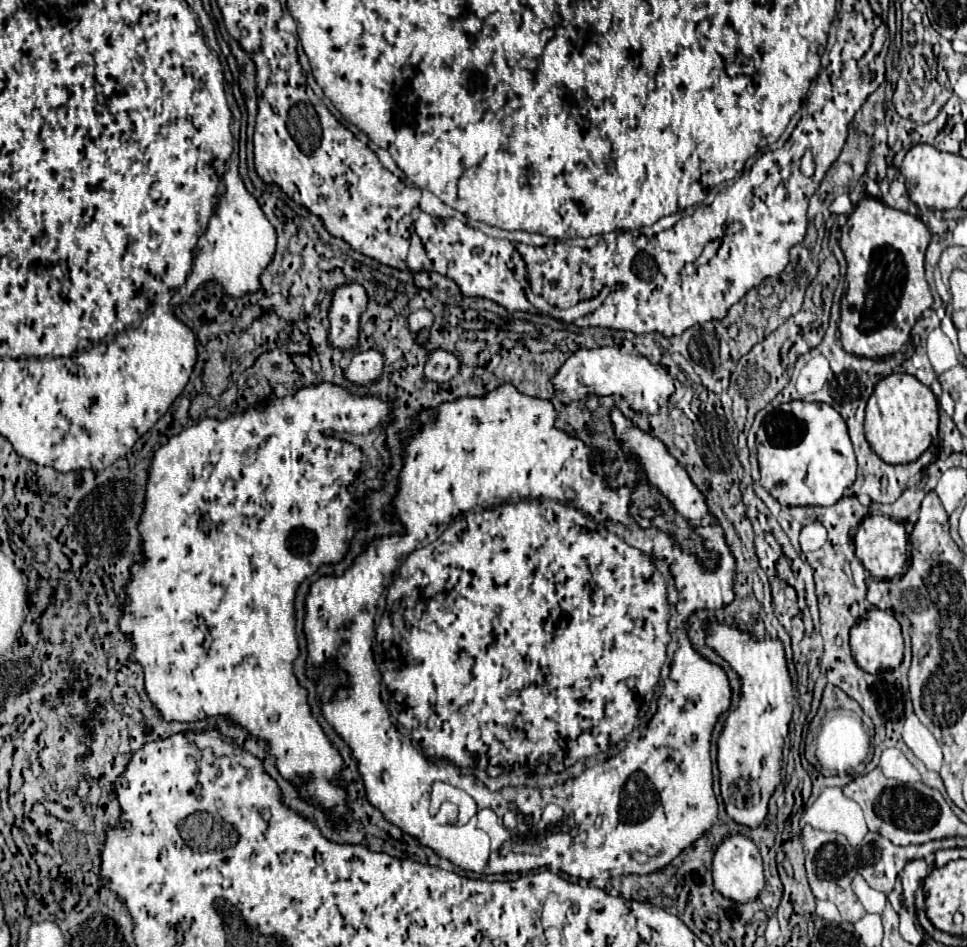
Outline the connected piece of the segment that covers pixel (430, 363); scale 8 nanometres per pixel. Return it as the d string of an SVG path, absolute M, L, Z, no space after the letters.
M444 349L430 351L430 357L424 367L424 375L437 383L447 383L460 371L460 359Z

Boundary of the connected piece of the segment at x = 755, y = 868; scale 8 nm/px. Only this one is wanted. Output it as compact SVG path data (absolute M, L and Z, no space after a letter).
M732 835L716 849L714 863L712 863L712 873L714 873L714 887L724 897L728 897L736 903L756 901L760 891L764 889L764 871L762 871L760 851L754 845L754 841L744 837L744 835Z

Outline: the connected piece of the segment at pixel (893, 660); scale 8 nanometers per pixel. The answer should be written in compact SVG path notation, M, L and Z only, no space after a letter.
M870 609L864 619L860 619L852 629L850 629L850 647L852 647L852 657L862 667L866 673L878 673L878 671L888 671L900 665L902 653L904 653L904 641L900 633L900 623L894 619L894 615L888 615L882 609Z

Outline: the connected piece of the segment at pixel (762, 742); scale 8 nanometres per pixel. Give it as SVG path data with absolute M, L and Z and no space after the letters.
M712 621L708 627L708 647L718 651L740 675L742 697L734 711L730 711L724 731L718 739L718 769L720 791L726 813L744 827L758 827L766 813L768 801L780 785L782 747L792 719L792 685L786 669L784 647L780 639L764 637L756 641L732 625Z

